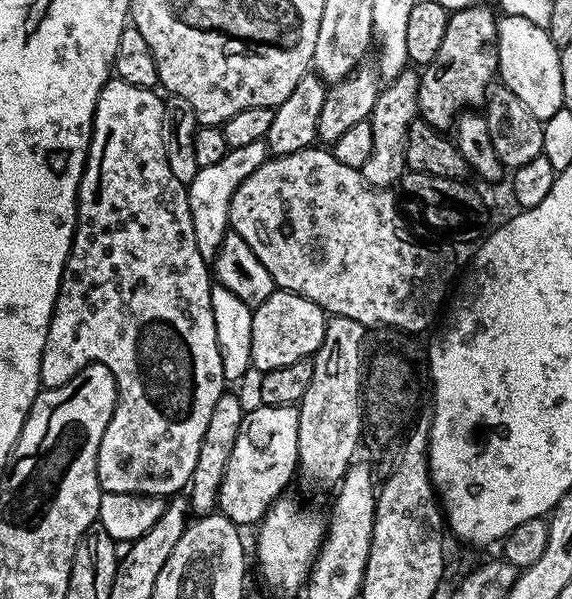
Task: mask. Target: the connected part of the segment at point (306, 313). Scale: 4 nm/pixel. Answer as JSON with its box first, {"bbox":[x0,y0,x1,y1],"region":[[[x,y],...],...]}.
{"bbox":[251,289,326,373],"region":[[[277,289],[262,305],[253,309],[251,319],[252,366],[266,373],[275,367],[287,367],[287,363],[295,363],[295,359],[312,358],[323,343],[326,320],[325,310],[311,303],[311,299],[303,299],[303,295]]]}

